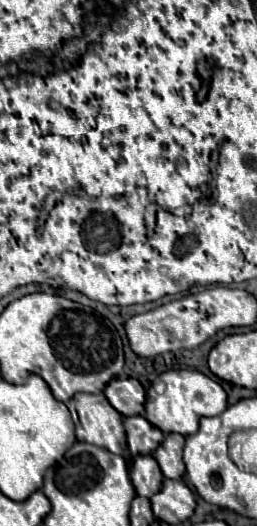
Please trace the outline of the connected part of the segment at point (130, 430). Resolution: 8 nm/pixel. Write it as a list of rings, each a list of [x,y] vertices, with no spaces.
[[[141,416],[125,418],[125,432],[127,432],[127,446],[131,456],[137,454],[153,454],[153,450],[161,444],[163,432],[157,430]]]

